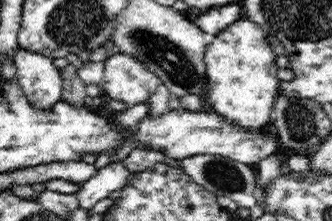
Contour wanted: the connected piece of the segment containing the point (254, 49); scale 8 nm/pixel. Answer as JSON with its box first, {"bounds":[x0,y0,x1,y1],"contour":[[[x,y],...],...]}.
{"bounds":[204,16,281,133],"contour":[[[245,16],[230,24],[216,36],[204,55],[208,77],[206,108],[237,127],[259,133],[264,131],[271,123],[271,112],[280,92],[281,81],[277,77],[280,69],[275,58],[277,55],[267,41],[267,33],[259,24]]]}

